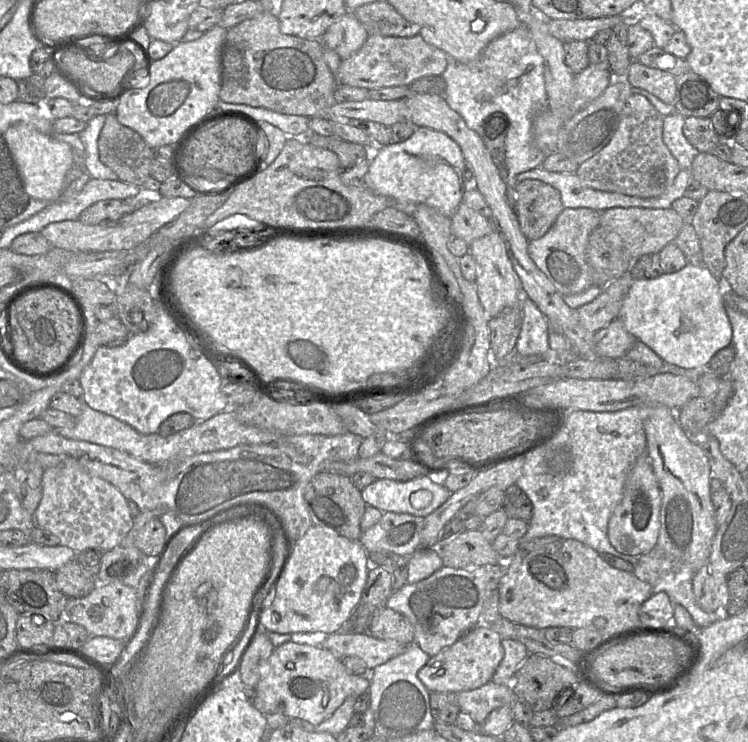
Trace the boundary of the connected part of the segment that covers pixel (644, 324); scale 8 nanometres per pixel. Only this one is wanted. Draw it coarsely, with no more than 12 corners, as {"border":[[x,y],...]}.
{"border":[[704,265],[636,279],[619,316],[665,363],[731,345],[725,287]]}

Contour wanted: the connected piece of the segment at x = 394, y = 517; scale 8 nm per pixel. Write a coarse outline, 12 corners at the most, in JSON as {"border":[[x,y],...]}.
{"border":[[383,512],[362,532],[368,554],[410,557],[421,548],[424,518]]}

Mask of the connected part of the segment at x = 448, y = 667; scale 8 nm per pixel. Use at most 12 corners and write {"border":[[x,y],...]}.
{"border":[[480,624],[418,671],[429,692],[489,683],[502,638]]}

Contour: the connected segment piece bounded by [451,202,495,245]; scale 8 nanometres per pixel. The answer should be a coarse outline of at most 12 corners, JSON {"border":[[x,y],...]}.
{"border":[[462,202],[451,215],[454,236],[470,245],[494,231],[491,219]]}

